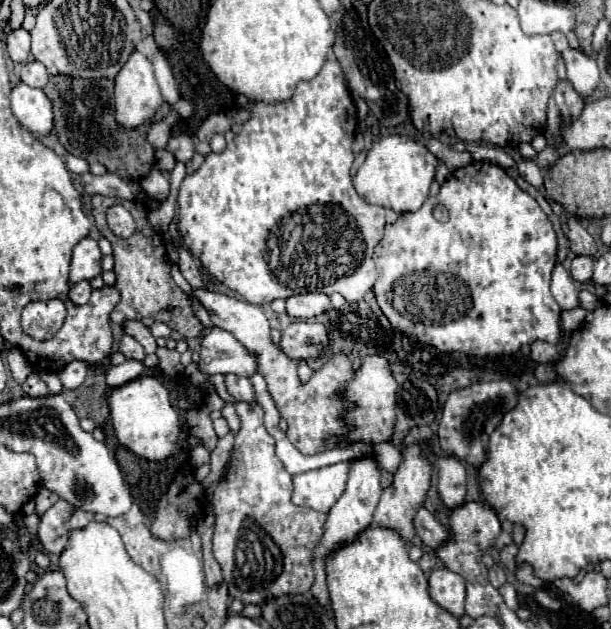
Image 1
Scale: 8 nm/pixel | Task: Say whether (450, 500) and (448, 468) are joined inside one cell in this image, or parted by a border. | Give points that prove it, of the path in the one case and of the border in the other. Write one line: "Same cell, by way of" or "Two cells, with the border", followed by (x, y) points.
Same cell, by way of (449, 493)

